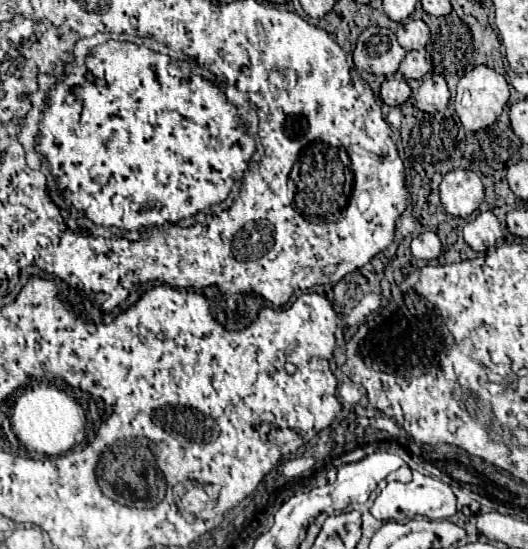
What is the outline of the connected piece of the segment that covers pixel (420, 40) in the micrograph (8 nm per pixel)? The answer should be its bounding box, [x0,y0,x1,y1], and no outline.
[397,20,429,50]

